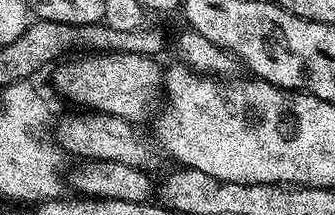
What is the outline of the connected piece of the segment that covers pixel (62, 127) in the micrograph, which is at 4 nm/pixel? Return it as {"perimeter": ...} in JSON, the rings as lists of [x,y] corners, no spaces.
{"perimeter":[[[77,112],[59,122],[59,127],[54,127],[53,138],[64,155],[75,157],[75,160],[117,160],[121,164],[133,164],[133,168],[145,171],[154,171],[154,166],[159,162],[160,147],[154,137],[142,134],[138,125],[126,122],[112,114],[98,112]]]}

